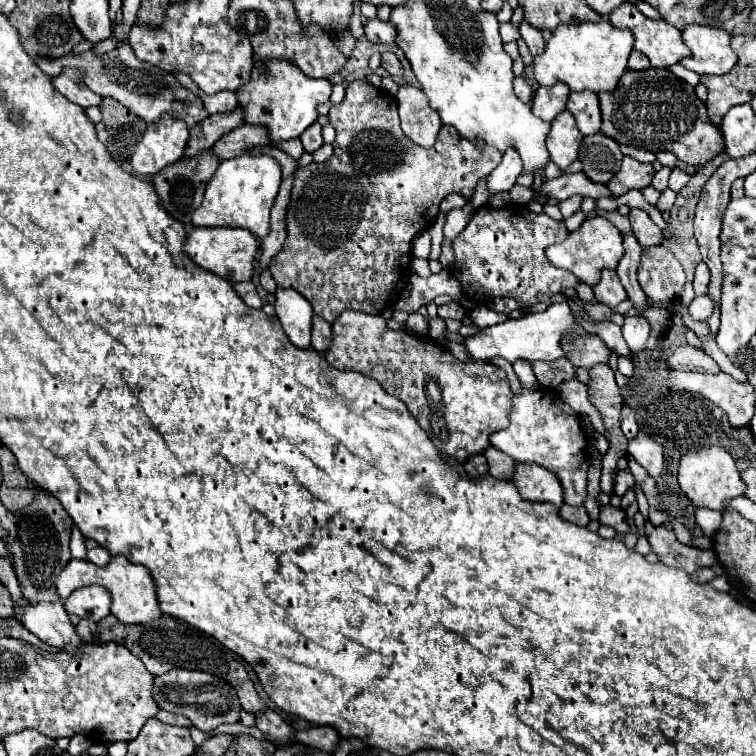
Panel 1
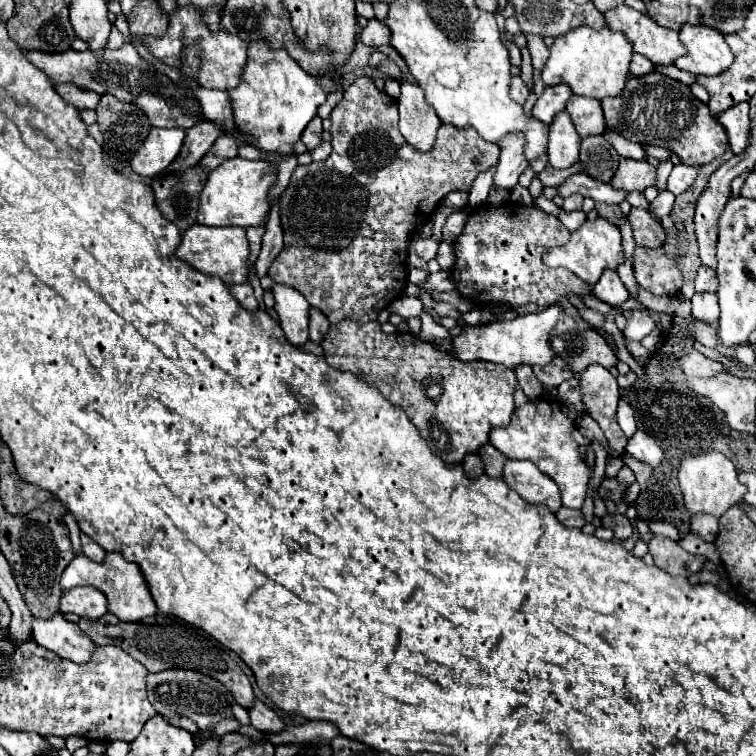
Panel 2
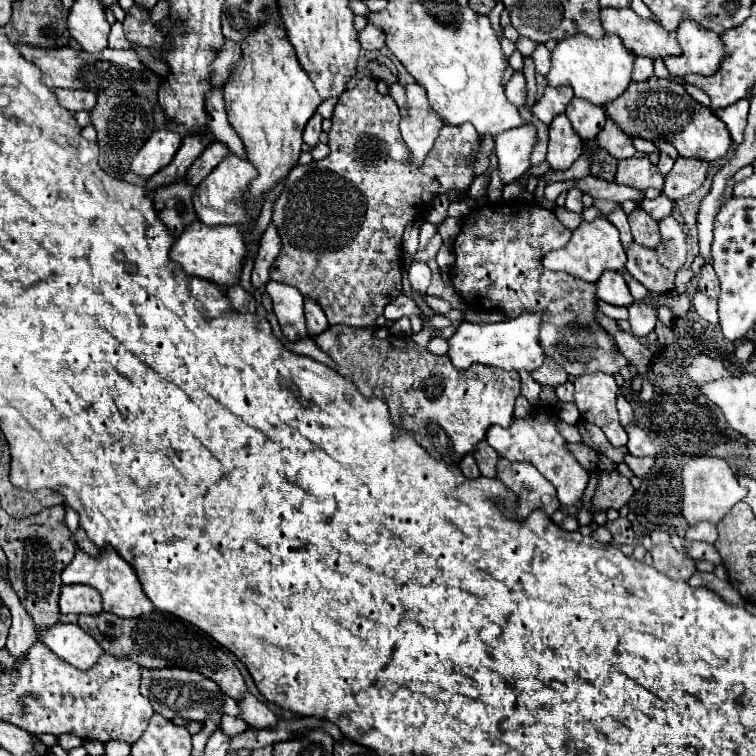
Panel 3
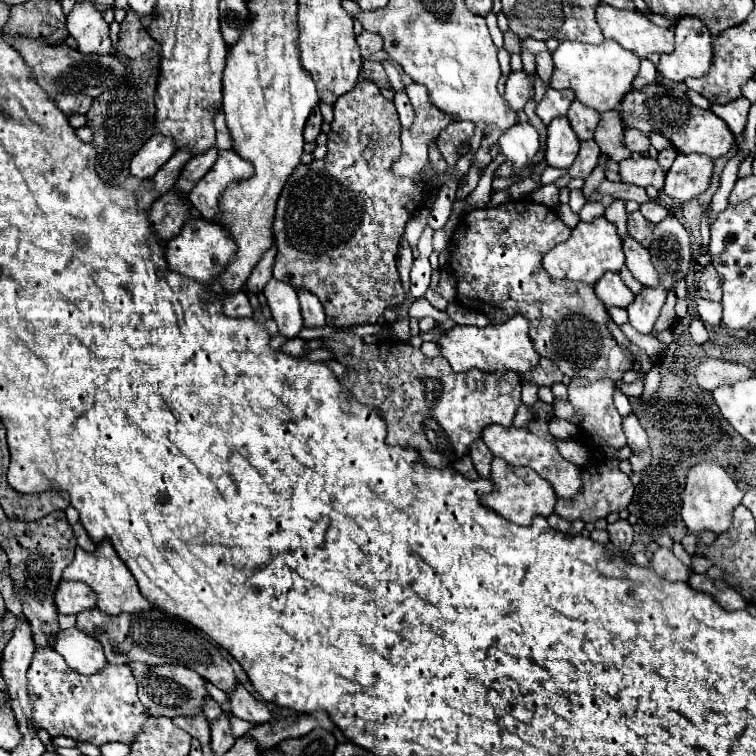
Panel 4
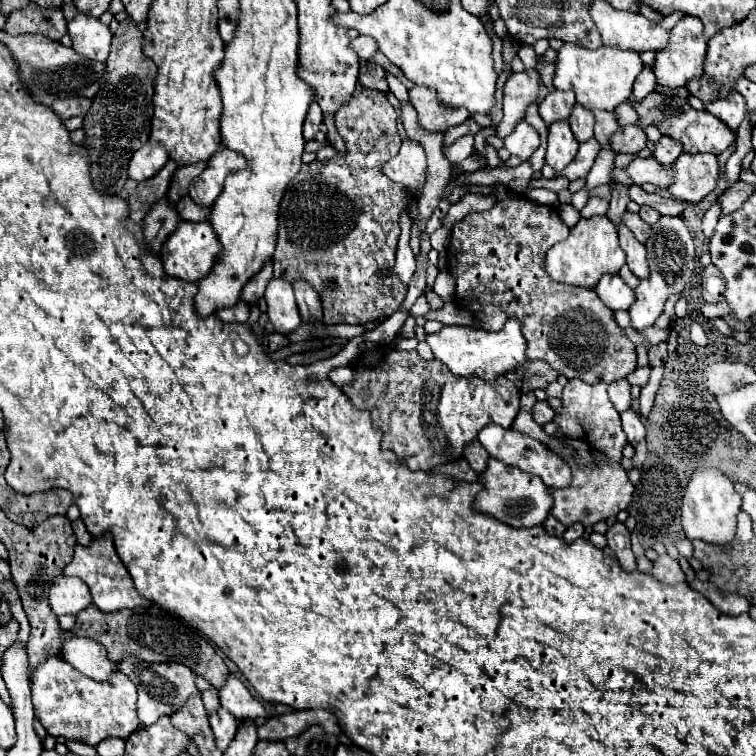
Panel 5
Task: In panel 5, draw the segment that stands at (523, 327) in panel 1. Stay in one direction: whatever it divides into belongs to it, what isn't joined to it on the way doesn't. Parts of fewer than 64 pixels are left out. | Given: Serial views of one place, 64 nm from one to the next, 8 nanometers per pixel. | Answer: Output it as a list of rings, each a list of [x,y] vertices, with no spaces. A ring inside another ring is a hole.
[[[508,320],[498,332],[474,330],[468,326],[444,326],[440,332],[426,334],[426,344],[432,348],[434,358],[444,362],[456,376],[476,376],[482,380],[494,380],[504,372],[514,370],[526,362],[526,340],[520,332],[518,320]]]

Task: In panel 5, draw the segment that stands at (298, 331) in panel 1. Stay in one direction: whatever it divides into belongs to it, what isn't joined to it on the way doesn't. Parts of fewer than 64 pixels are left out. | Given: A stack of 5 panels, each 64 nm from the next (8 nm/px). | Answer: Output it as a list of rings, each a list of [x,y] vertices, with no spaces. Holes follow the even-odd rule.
[[[272,278],[266,286],[264,298],[268,304],[268,318],[276,332],[288,334],[302,324],[290,282]]]

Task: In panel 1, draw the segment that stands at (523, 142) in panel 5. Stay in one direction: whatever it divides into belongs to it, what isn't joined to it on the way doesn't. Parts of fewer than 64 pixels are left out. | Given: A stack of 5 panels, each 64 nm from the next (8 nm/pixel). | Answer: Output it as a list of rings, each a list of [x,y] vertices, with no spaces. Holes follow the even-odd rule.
[[[508,148],[502,154],[502,162],[488,176],[488,190],[490,190],[490,194],[508,192],[516,184],[516,178],[520,176],[520,172],[522,172],[520,154],[514,148]]]

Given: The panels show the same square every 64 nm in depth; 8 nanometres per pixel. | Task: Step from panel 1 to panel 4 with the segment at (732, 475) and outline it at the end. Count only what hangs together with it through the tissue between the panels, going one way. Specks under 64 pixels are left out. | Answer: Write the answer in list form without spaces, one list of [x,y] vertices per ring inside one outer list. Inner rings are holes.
[[[700,462],[688,470],[686,490],[682,500],[682,520],[692,534],[702,534],[706,530],[720,536],[732,524],[732,512],[742,502],[744,492],[736,488],[736,482],[728,476],[728,472],[714,462]]]

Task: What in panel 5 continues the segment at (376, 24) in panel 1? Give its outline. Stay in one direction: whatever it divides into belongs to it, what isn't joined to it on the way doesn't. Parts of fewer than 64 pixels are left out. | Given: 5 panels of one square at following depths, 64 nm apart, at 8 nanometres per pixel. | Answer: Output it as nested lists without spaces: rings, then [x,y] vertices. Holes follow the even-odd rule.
[[[358,36],[350,44],[352,44],[352,50],[358,54],[358,58],[362,60],[370,60],[378,52],[376,40],[372,40],[370,36]]]

